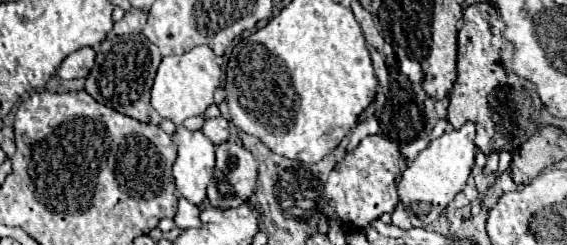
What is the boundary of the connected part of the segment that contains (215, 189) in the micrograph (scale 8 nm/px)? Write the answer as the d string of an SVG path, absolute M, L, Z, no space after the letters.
M227 141L217 145L217 167L207 189L209 205L231 209L253 197L257 191L257 161L241 145Z

